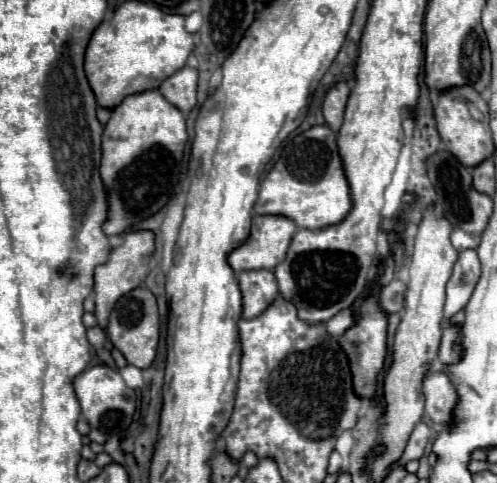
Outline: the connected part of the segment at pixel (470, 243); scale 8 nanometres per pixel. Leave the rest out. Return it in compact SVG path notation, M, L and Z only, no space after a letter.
M456 231L452 235L452 243L456 243L456 249L476 249L478 247L478 241L464 231Z

